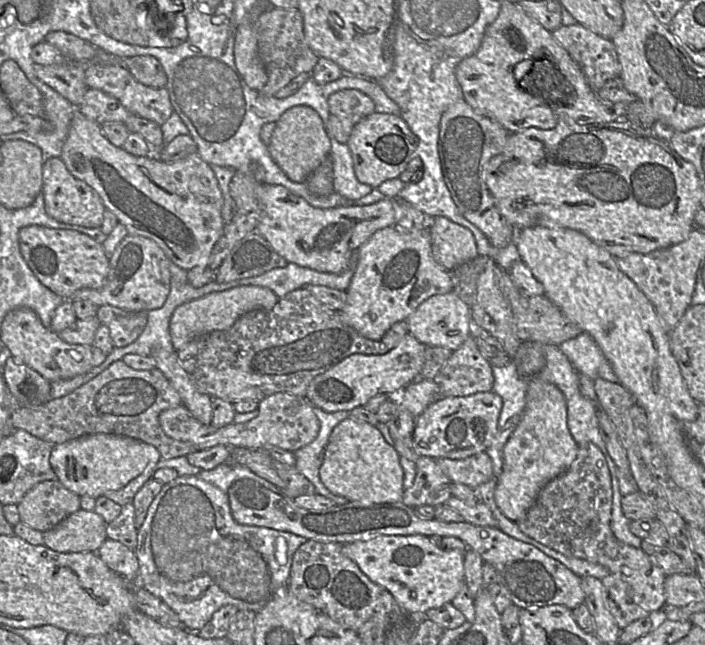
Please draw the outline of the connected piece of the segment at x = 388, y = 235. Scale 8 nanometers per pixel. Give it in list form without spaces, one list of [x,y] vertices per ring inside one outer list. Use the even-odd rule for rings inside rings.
[[[385,227],[358,249],[357,267],[340,314],[363,337],[380,340],[394,323],[405,321],[423,301],[451,290],[450,272],[434,260],[428,228],[400,231]]]

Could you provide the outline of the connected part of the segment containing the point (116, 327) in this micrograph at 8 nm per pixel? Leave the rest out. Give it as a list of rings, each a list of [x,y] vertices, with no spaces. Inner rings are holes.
[[[112,305],[98,307],[96,317],[110,330],[114,347],[124,347],[134,342],[147,324],[147,312],[128,311]]]

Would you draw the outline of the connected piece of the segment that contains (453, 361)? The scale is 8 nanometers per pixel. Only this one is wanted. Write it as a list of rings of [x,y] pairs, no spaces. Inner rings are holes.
[[[471,335],[457,350],[451,353],[451,356],[439,370],[433,381],[438,386],[440,397],[461,397],[478,392],[491,391],[494,377],[492,366],[481,355],[477,347],[476,338]]]

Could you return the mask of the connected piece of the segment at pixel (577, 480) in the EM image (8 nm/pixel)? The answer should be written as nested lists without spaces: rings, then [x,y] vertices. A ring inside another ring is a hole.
[[[581,443],[570,467],[539,491],[518,526],[527,536],[568,557],[606,567],[628,584],[635,603],[650,613],[660,613],[667,605],[666,575],[640,547],[628,545],[614,536],[610,527],[612,498],[612,478],[603,453],[593,443]]]

